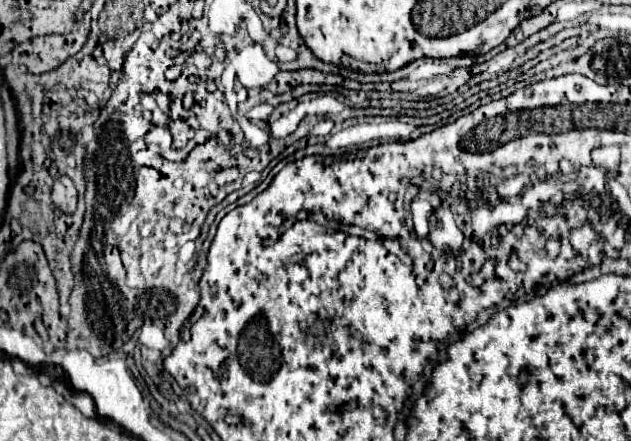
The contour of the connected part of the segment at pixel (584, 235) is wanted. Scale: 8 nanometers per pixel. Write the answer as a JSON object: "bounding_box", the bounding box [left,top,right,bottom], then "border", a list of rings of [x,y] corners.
{"bounding_box":[568,224,600,258],"border":[[[585,224],[579,229],[574,229],[569,232],[568,239],[572,247],[577,250],[583,258],[585,258],[586,251],[589,246],[598,241],[600,237],[594,231],[591,225]]]}

